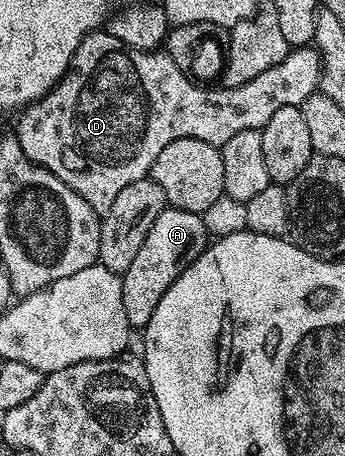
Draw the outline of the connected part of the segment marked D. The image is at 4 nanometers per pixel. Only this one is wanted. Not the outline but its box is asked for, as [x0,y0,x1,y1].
[17,28,321,212]

